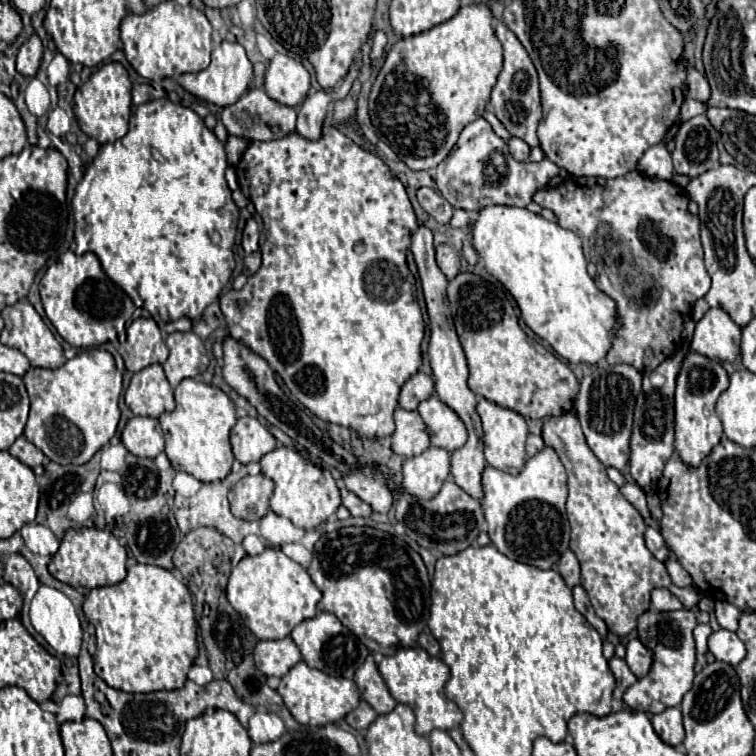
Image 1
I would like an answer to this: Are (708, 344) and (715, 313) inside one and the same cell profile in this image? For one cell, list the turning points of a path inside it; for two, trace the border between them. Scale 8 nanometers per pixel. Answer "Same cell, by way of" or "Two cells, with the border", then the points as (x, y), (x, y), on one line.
Same cell, by way of (714, 339)

